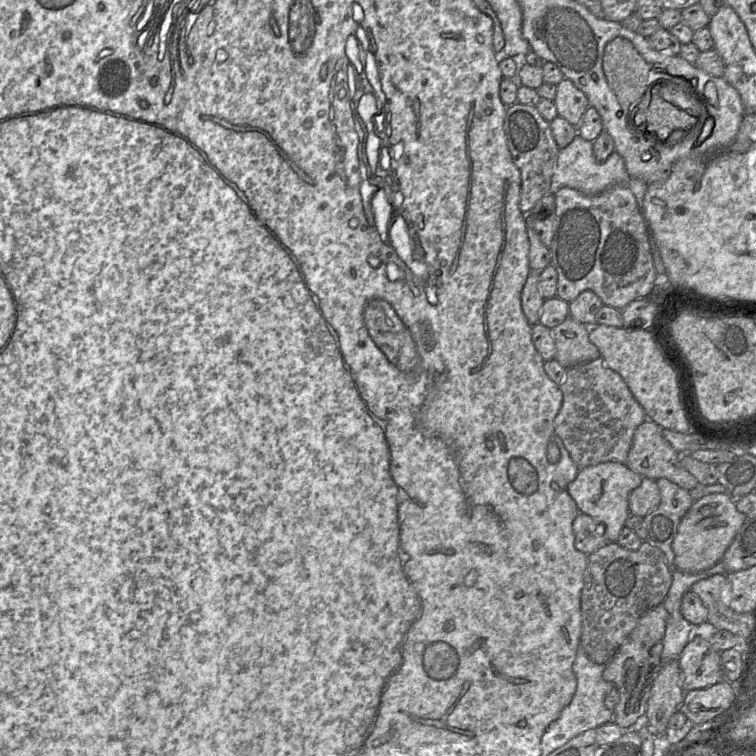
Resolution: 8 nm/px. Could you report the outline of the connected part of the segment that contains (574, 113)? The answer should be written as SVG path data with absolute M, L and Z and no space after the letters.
M563 79L556 88L554 104L558 116L566 119L571 125L577 127L589 107L589 101L572 81Z

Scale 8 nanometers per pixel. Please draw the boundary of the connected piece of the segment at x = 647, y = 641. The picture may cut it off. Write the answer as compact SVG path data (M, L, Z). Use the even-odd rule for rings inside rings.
M663 604L645 612L603 671L604 680L613 683L618 689L619 701L613 710L613 722L623 729L629 729L647 710L653 682L662 667L661 654L667 618L668 612Z

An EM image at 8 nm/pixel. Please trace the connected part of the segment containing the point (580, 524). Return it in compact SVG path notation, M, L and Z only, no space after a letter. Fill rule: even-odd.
M579 513L573 521L575 548L590 555L608 543L605 526L589 515Z

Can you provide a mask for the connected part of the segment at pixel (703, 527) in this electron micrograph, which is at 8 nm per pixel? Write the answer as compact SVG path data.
M727 493L708 494L693 502L681 519L672 542L676 569L696 574L714 566L722 560L746 520L746 516L737 510L735 500Z

